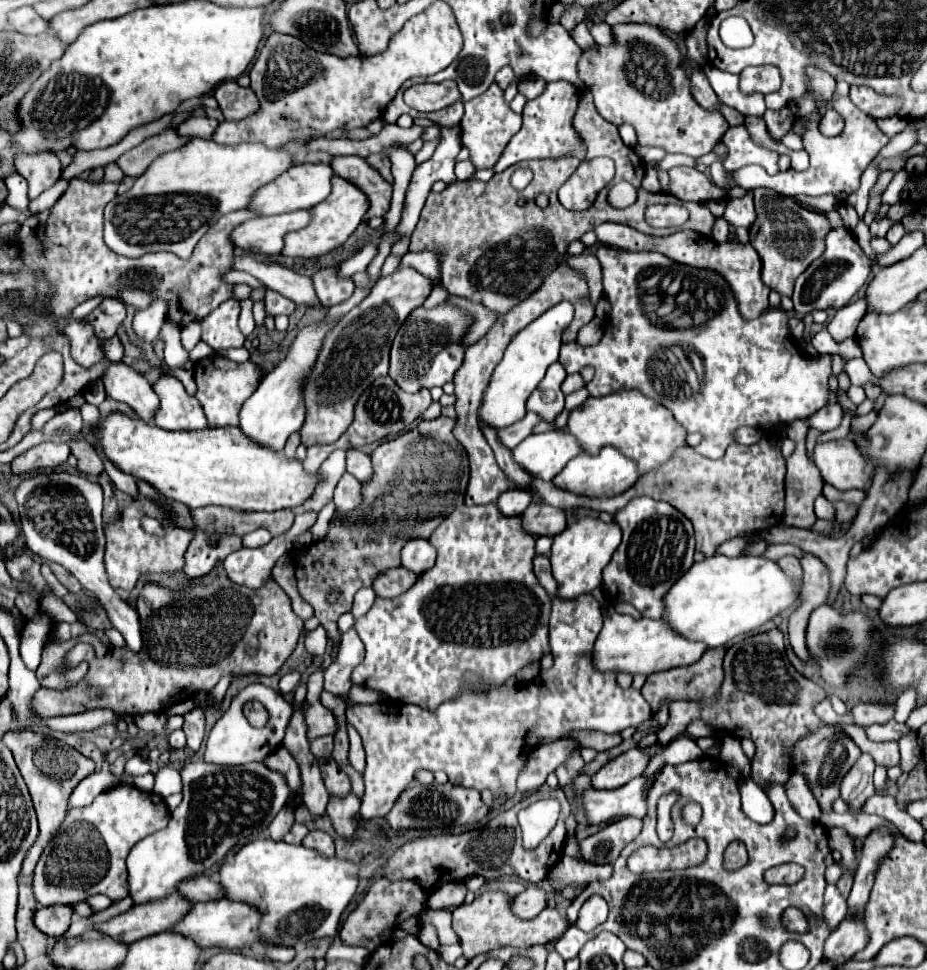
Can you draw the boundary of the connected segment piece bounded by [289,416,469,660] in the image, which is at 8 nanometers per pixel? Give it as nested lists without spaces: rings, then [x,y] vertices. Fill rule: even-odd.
[[[439,416],[429,422],[419,422],[417,436],[413,430],[413,434],[405,432],[381,442],[371,454],[373,476],[367,484],[361,484],[363,502],[351,512],[335,512],[325,538],[289,552],[295,564],[297,590],[313,606],[315,616],[333,640],[331,660],[337,658],[337,644],[341,640],[337,618],[349,612],[353,594],[359,588],[371,586],[379,572],[399,566],[399,552],[405,542],[429,538],[445,516],[463,504],[469,466],[463,446],[451,432],[453,426],[453,418]],[[327,588],[339,590],[335,604],[329,602]]]

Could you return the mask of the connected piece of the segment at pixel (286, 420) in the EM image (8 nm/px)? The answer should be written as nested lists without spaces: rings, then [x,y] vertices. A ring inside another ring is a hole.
[[[313,324],[307,326],[305,330],[301,330],[297,334],[297,338],[293,340],[287,358],[281,360],[259,384],[259,388],[253,392],[251,398],[245,400],[241,412],[239,412],[239,428],[241,432],[255,440],[257,444],[263,444],[263,448],[271,448],[273,452],[283,452],[283,446],[287,442],[287,438],[297,432],[303,424],[303,394],[301,394],[301,382],[305,380],[307,372],[313,368],[315,360],[317,360],[317,352],[321,348],[321,342],[325,338],[325,334],[333,328],[335,324]]]

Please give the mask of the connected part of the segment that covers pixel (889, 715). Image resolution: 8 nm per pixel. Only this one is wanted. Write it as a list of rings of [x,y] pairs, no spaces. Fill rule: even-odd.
[[[857,704],[851,710],[857,726],[871,726],[871,724],[887,724],[893,720],[895,704]]]

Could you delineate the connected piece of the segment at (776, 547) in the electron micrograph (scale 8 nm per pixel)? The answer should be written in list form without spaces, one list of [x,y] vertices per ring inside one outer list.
[[[769,544],[761,556],[767,558],[767,560],[773,560],[773,562],[777,562],[783,556],[795,556],[797,560],[801,560],[803,558],[803,550],[793,546],[793,544]]]

